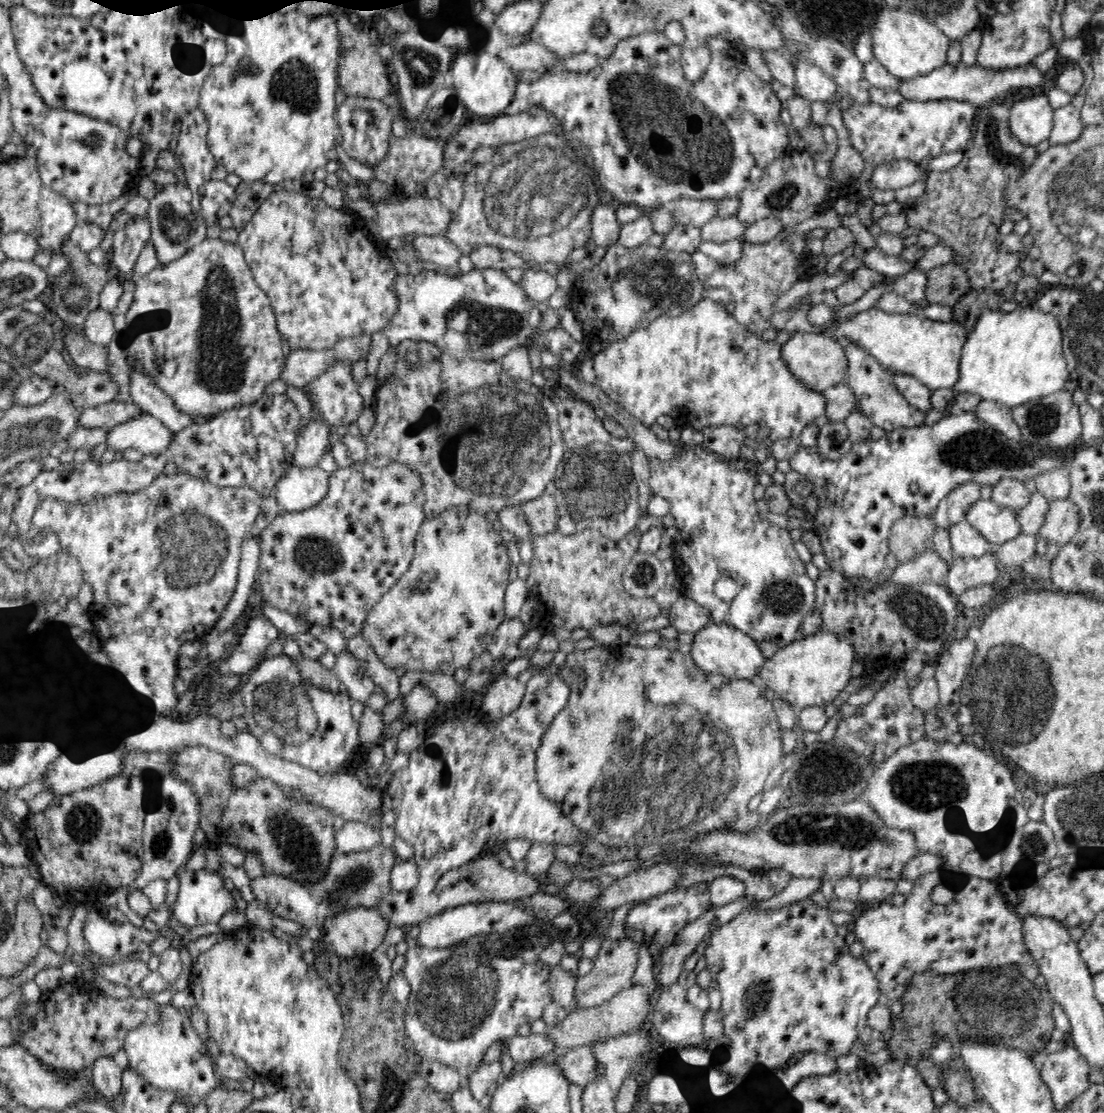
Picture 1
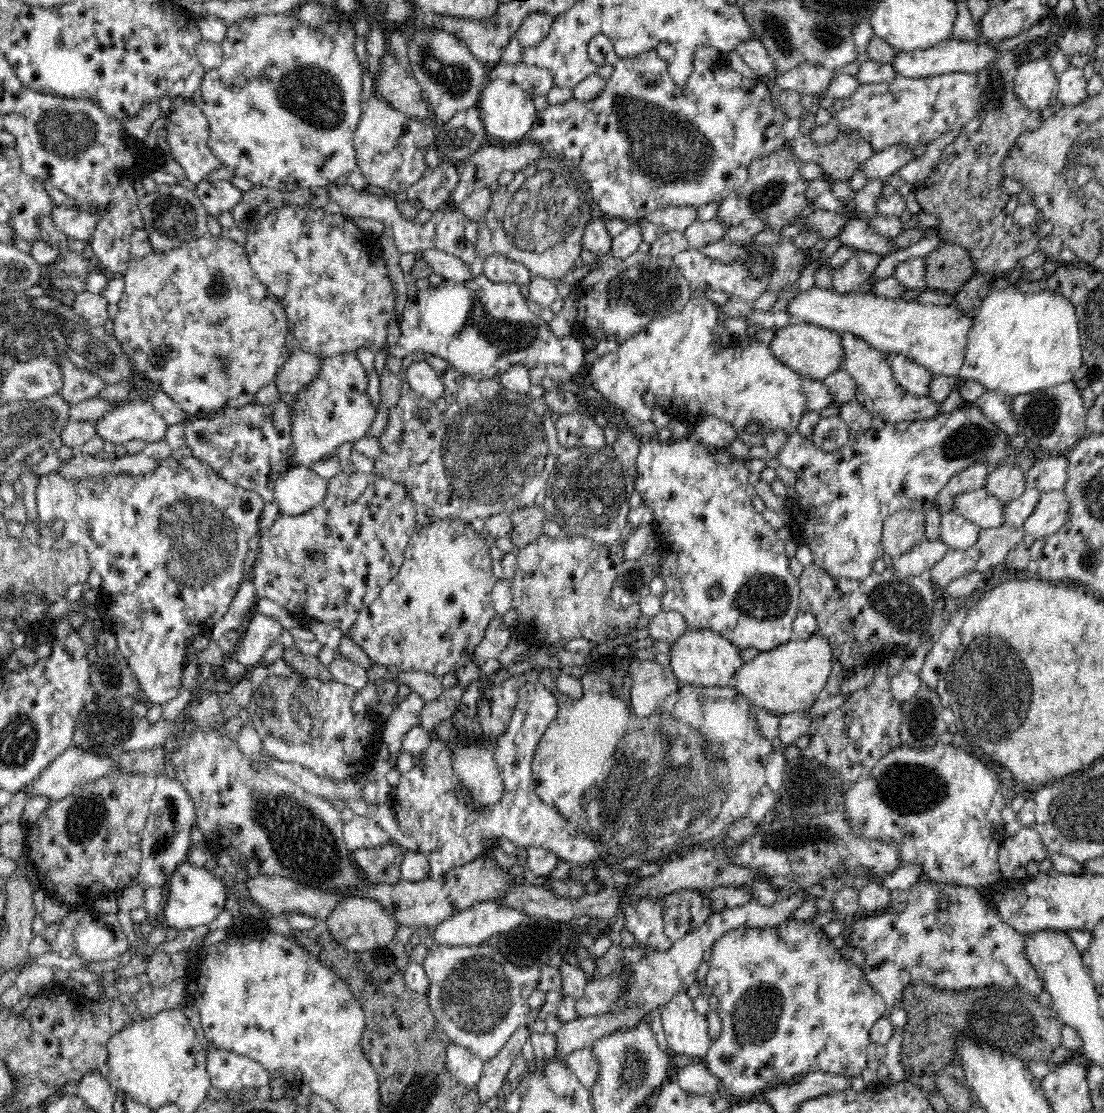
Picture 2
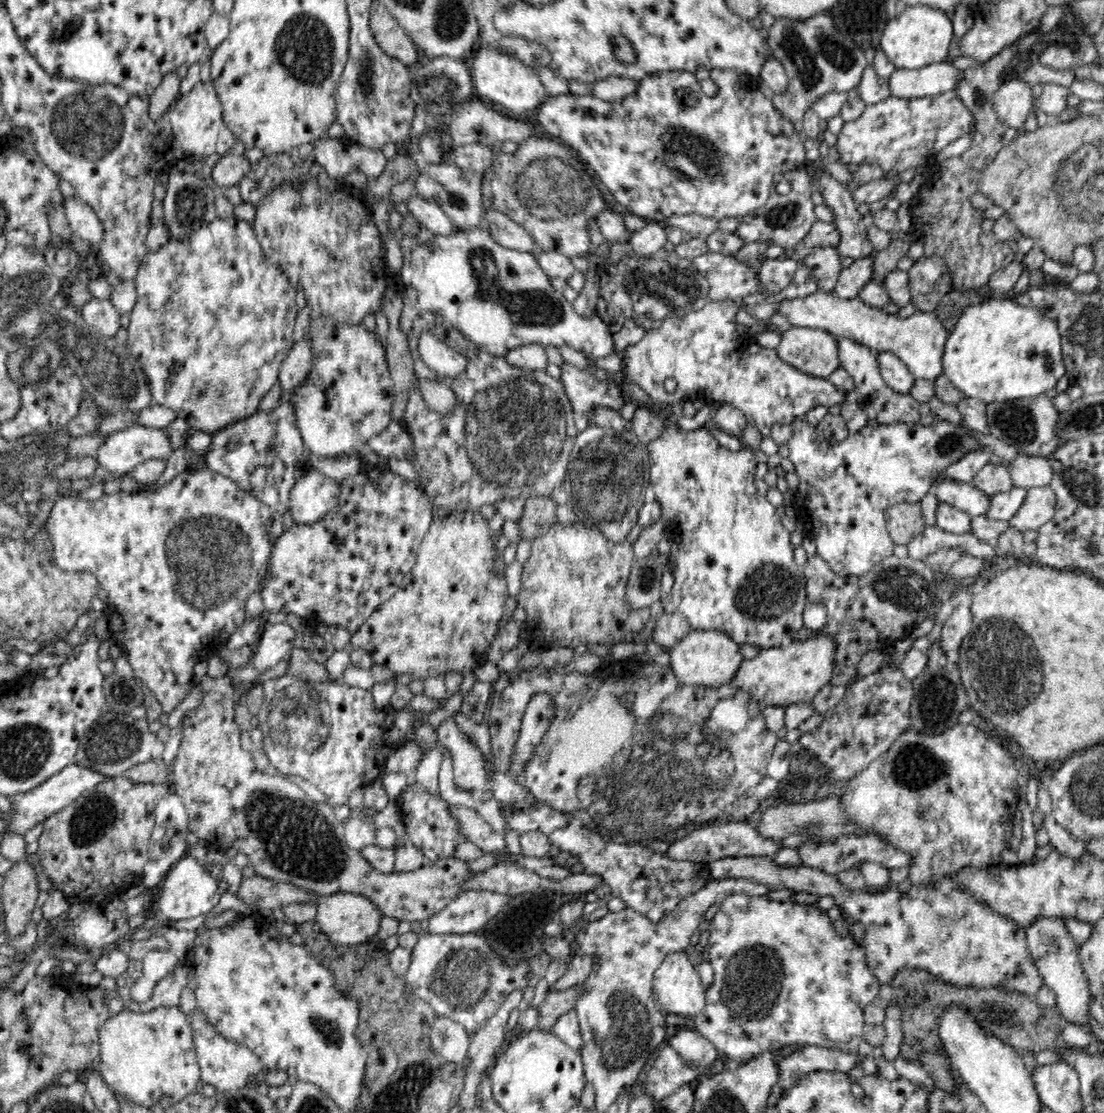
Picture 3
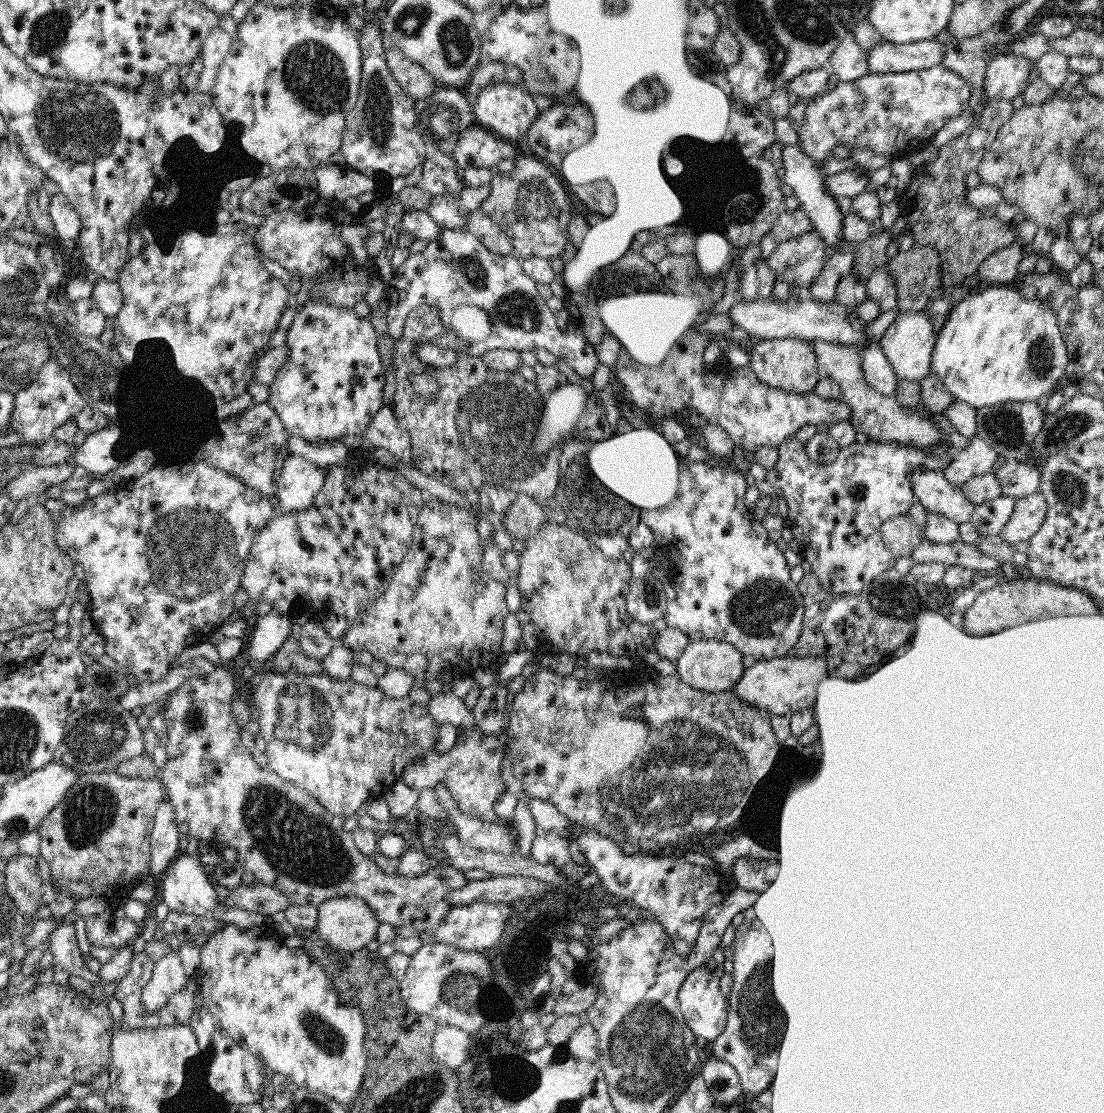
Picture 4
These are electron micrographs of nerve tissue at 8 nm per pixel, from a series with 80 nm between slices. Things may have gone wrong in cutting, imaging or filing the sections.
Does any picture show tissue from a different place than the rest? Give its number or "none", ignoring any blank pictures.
none

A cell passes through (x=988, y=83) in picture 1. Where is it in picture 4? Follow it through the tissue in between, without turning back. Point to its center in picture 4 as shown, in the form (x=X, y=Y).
(x=886, y=58)

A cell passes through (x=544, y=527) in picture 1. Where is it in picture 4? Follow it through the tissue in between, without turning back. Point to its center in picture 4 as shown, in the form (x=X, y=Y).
(x=523, y=521)

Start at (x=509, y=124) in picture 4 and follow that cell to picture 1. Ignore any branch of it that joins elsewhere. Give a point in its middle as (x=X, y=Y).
(x=486, y=87)

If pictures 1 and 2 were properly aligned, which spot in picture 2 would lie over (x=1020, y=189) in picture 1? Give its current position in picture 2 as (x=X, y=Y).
(x=1031, y=158)

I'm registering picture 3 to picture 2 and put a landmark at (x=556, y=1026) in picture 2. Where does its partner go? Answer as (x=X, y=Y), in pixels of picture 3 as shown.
(x=548, y=996)

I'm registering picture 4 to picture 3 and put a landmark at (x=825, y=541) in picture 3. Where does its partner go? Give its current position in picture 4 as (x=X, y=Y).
(x=824, y=560)

